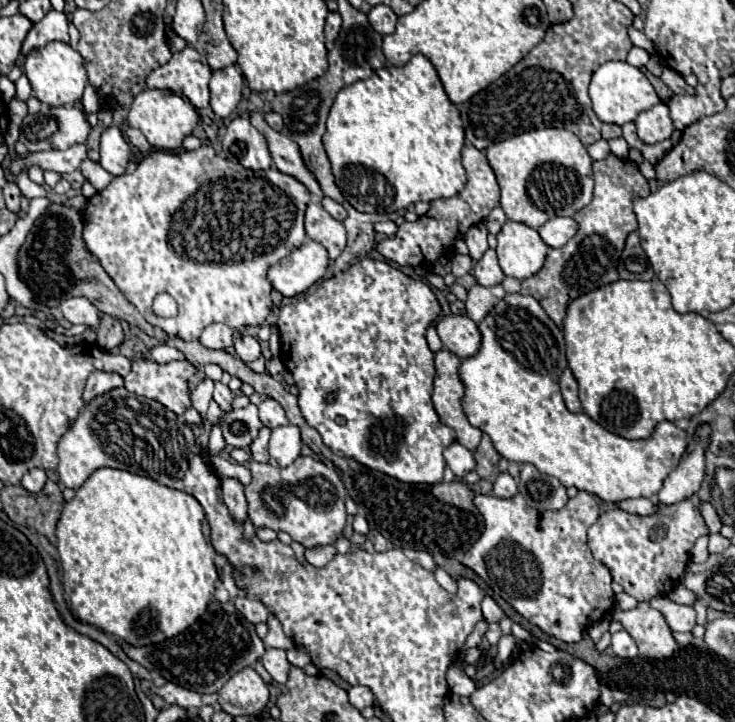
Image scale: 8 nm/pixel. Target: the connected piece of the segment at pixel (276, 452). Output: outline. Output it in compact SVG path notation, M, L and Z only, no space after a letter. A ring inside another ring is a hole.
M285 425L285 427L277 427L271 431L271 439L269 439L269 457L271 461L275 461L279 467L287 467L291 465L299 453L301 453L301 437L295 425Z

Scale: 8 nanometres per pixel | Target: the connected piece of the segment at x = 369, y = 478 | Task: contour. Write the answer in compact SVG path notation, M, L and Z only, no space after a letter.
M341 457L333 461L333 467L341 477L349 497L353 497L353 501L357 503L359 513L363 513L369 521L369 527L377 529L395 547L423 549L429 551L433 557L443 555L461 561L485 529L481 513L473 505L473 497L477 493L469 489L469 485L463 481L409 485L385 473L373 471L357 461Z

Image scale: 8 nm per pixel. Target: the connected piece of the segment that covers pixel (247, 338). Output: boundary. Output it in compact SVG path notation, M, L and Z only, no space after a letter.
M243 335L243 337L237 337L235 341L235 351L237 355L249 363L249 361L255 361L261 357L261 347L259 347L259 341L251 335Z

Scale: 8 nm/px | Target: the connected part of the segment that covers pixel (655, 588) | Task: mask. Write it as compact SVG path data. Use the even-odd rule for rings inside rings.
M691 499L673 505L657 505L653 515L629 515L621 509L605 511L597 523L589 527L589 547L597 561L605 563L613 581L623 585L625 593L637 601L649 601L657 595L669 595L679 583L681 573L689 563L691 549L709 529L699 507Z

